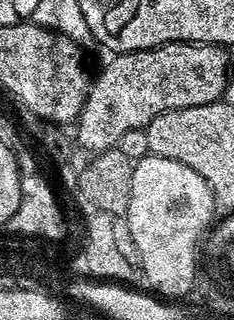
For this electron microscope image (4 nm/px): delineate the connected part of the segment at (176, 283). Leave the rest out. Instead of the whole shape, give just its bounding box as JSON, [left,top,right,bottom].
[126,154,216,298]

